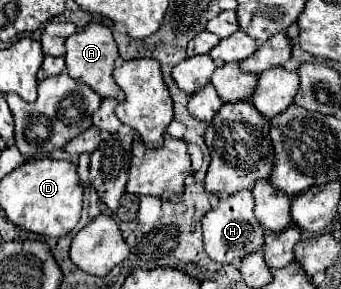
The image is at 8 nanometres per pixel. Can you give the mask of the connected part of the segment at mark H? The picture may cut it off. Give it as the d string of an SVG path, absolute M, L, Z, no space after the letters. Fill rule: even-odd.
M239 191L231 197L223 197L217 209L211 209L203 215L203 243L207 255L217 263L231 263L235 259L243 259L245 255L259 251L263 247L265 231L259 227L253 215L253 195L251 191Z

